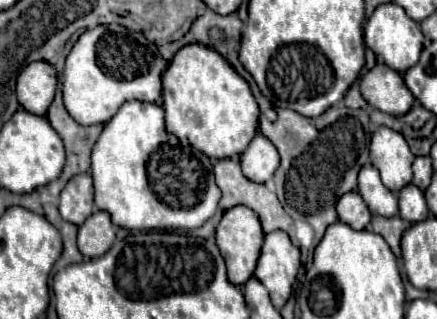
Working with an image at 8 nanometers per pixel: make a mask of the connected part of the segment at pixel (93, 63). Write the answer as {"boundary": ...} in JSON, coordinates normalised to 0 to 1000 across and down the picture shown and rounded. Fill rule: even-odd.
{"boundary":[[[268,75],[222,82],[185,107],[153,176],[144,226],[144,320],[172,382],[190,395],[240,389],[291,313],[364,320],[368,232],[382,188],[359,163],[323,100],[291,94]]]}

